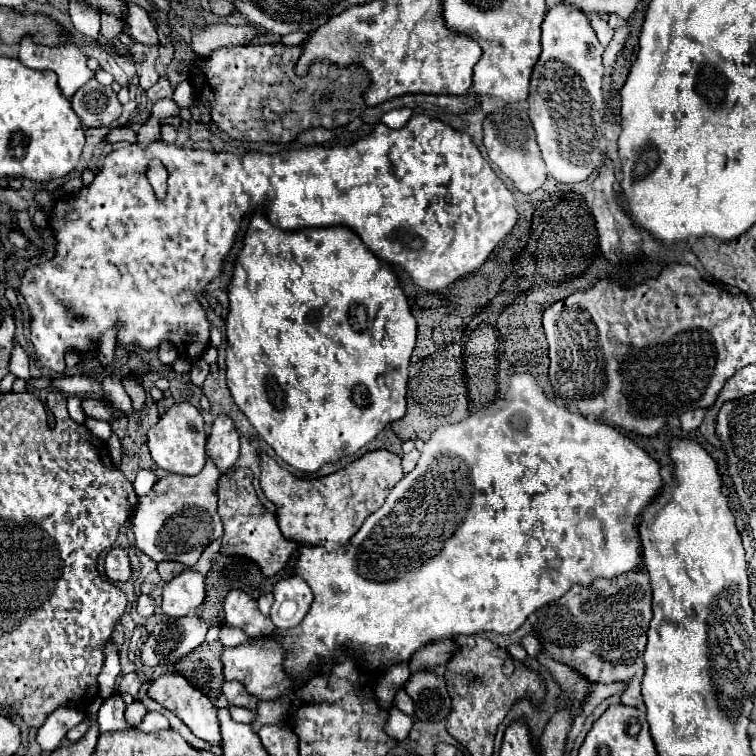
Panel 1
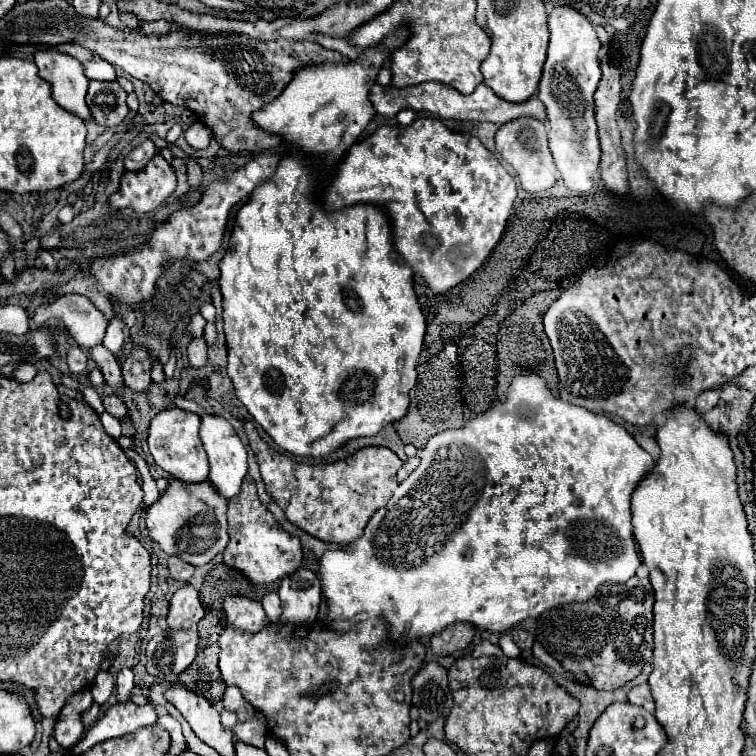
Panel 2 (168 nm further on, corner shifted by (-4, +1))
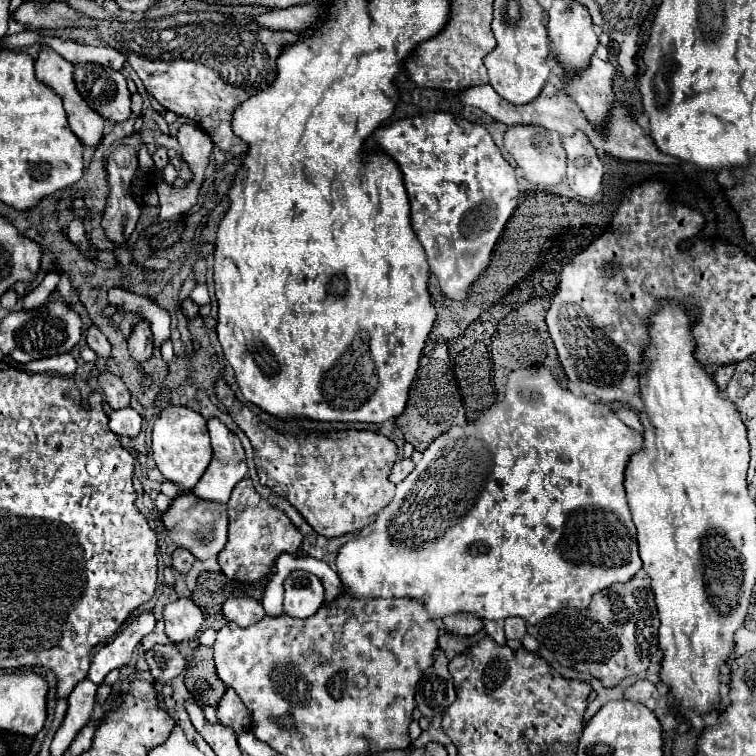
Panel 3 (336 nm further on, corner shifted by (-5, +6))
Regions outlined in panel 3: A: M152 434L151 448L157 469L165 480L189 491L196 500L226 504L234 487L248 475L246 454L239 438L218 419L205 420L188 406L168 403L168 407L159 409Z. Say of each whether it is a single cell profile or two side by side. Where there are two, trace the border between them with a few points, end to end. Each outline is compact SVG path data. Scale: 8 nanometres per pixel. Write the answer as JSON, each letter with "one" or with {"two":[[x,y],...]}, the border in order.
{"A":{"two":[[208,420],[206,425],[211,446],[211,458],[205,471],[188,490]]}}

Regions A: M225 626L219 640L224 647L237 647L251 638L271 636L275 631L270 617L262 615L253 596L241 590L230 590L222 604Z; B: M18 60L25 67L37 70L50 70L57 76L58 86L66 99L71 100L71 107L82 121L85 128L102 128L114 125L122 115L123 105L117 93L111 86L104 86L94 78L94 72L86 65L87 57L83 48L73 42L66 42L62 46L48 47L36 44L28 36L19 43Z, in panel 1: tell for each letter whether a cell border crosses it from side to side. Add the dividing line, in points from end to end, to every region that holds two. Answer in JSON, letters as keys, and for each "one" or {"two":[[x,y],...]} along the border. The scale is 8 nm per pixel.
{"A":{"two":[[226,624],[240,628],[250,638]]},"B":{"two":[[93,78],[90,78],[71,99]]}}

